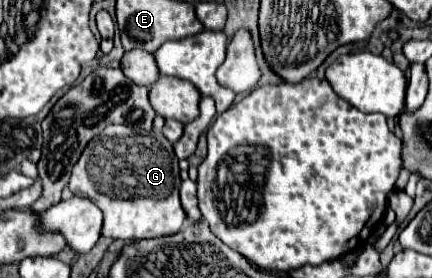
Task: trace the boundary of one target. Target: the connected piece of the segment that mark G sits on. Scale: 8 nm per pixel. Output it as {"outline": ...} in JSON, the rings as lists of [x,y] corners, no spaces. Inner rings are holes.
{"outline":[[[108,125],[88,143],[72,169],[70,191],[94,201],[104,213],[102,237],[150,239],[174,235],[184,227],[186,213],[178,199],[180,169],[172,143],[158,131],[140,131],[130,125]],[[142,195],[142,197],[120,197]]]}

